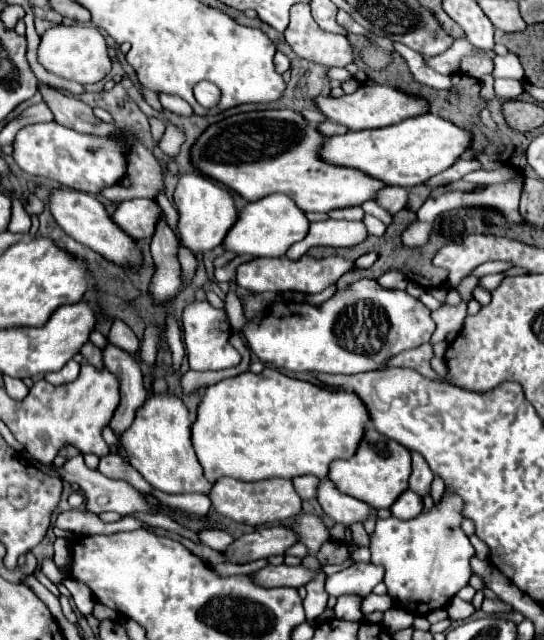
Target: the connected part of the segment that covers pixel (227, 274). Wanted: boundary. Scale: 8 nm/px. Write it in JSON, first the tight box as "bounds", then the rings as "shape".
{"bounds":[214,255,256,282],"shape":[[[244,255],[242,257],[236,257],[225,266],[215,269],[214,277],[217,282],[231,282],[236,280],[236,269],[237,267],[246,261],[251,261],[256,257],[251,255]]]}

